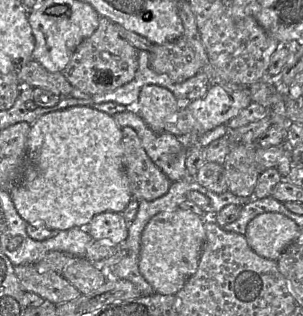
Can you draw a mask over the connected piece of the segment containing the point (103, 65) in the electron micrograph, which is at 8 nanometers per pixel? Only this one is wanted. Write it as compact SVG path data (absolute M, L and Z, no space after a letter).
M100 17L95 32L77 47L68 65L62 71L70 84L89 95L112 92L129 83L138 67L138 51L119 34L119 25Z

